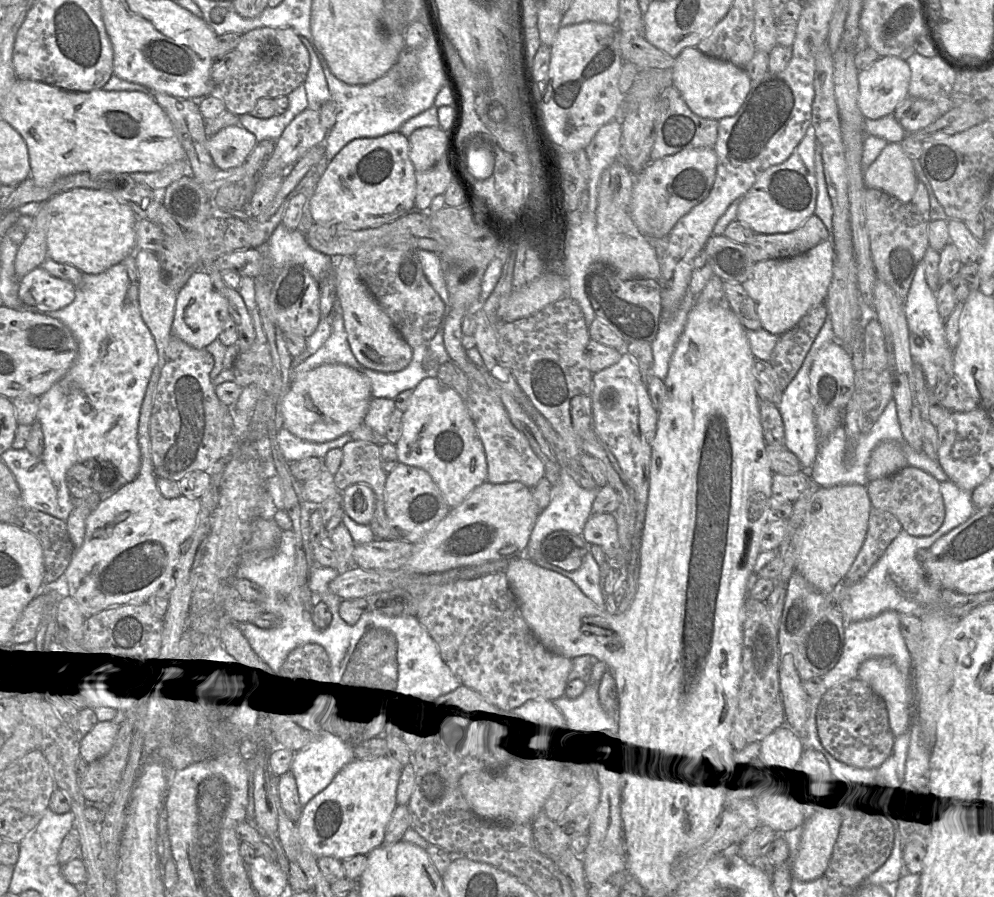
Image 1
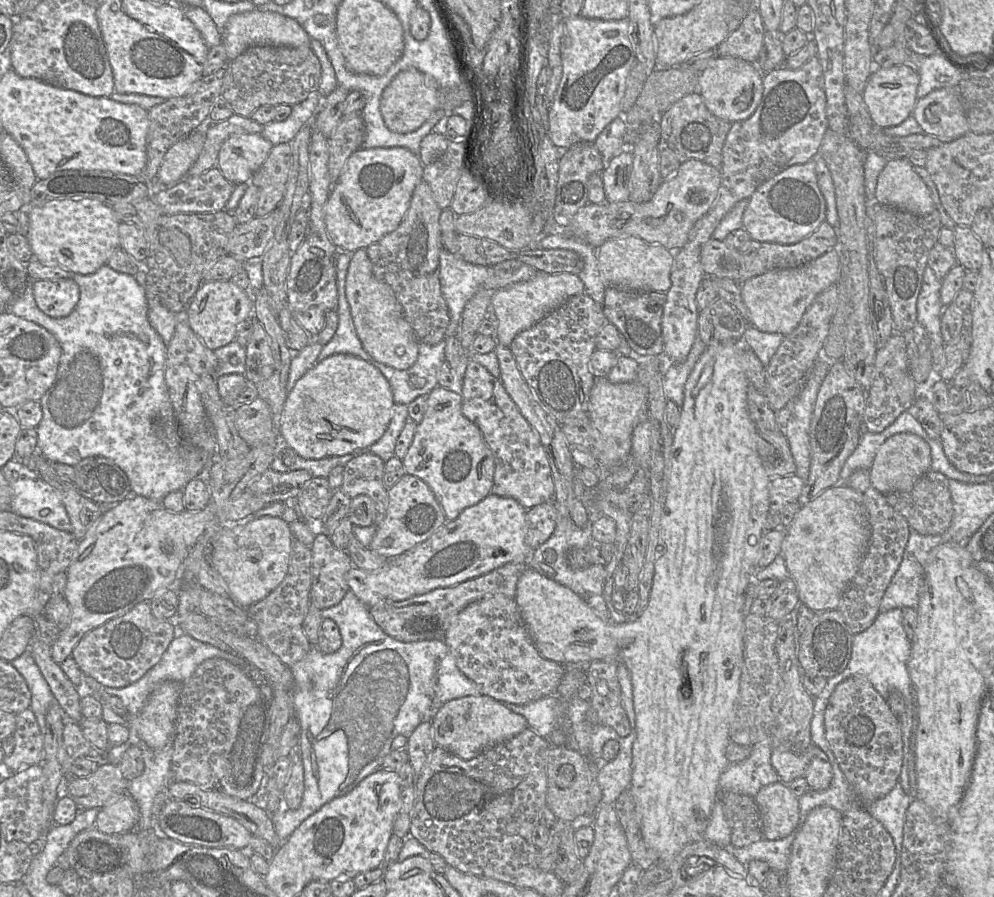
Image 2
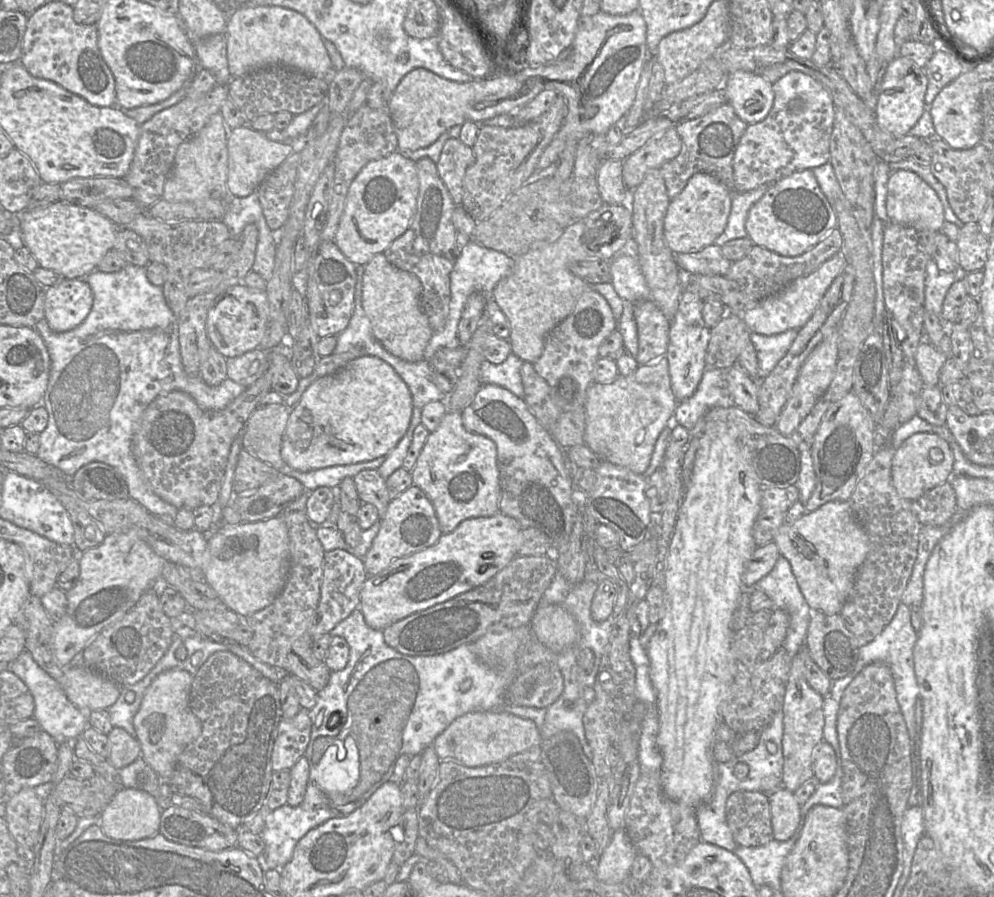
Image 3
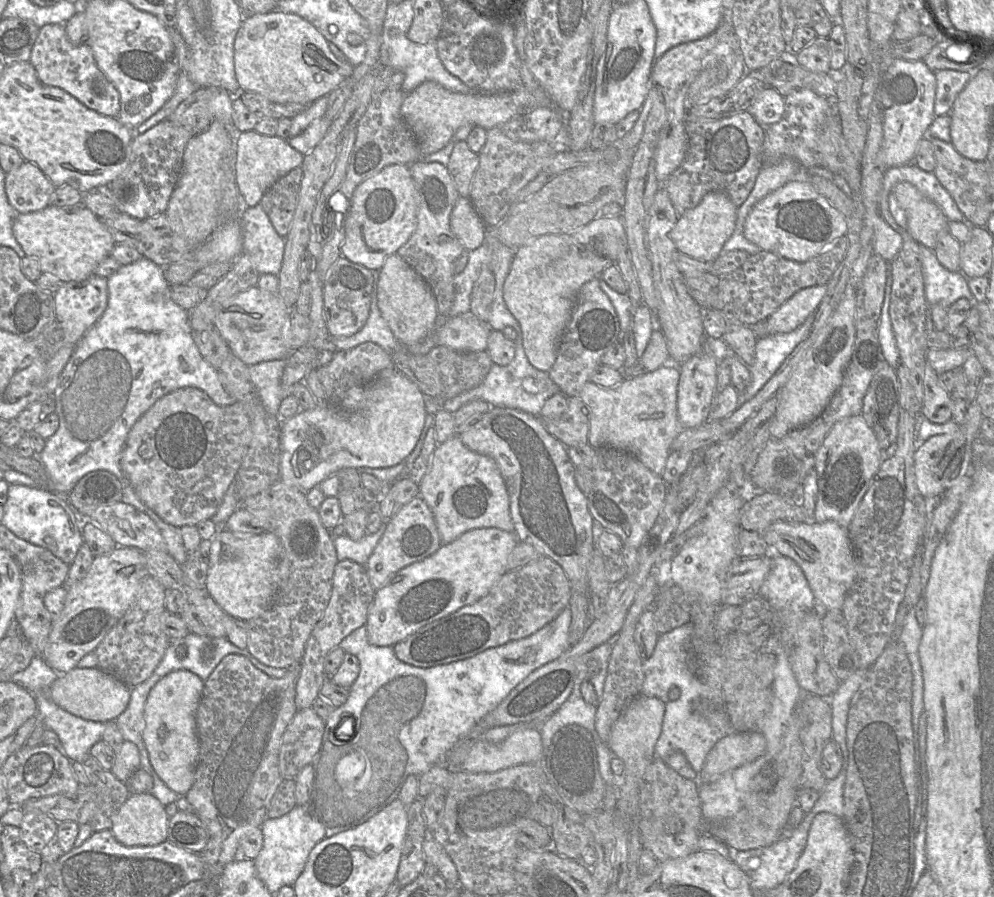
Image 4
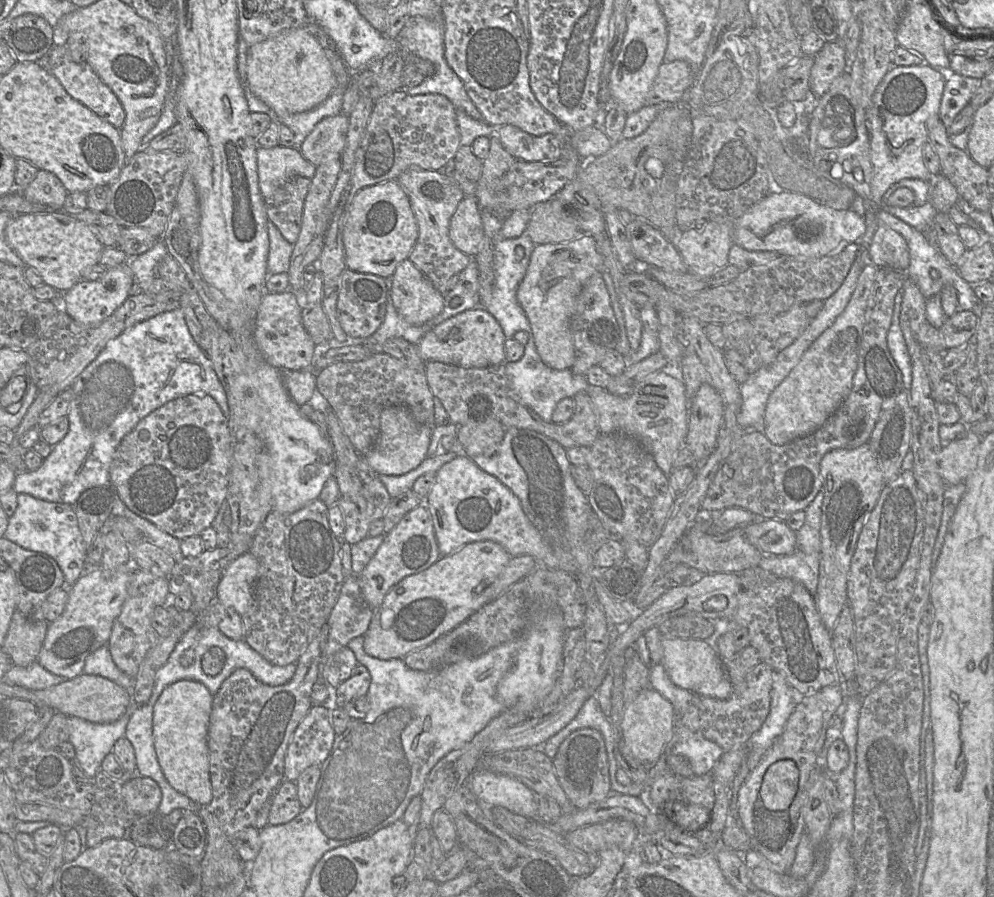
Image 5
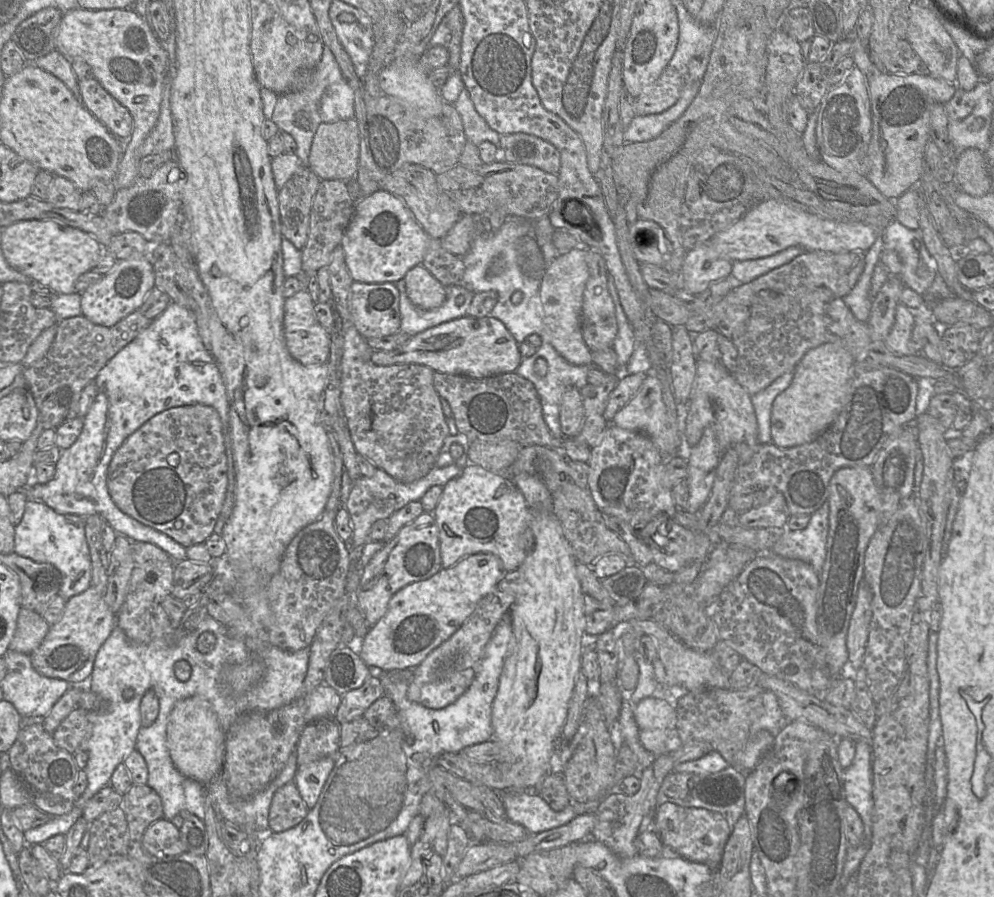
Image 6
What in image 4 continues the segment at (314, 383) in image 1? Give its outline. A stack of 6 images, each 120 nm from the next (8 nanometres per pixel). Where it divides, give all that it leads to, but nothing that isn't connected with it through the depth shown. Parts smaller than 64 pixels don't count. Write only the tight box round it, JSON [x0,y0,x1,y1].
[280,367,425,492]

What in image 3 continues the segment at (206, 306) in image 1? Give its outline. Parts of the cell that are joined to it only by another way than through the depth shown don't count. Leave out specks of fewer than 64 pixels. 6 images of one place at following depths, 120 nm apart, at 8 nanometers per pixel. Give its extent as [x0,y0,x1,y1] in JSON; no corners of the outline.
[207,284,269,358]

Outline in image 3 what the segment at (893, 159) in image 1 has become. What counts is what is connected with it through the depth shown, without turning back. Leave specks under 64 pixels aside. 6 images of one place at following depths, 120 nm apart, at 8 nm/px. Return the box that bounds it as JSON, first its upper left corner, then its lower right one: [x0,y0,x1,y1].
[886,170,944,232]

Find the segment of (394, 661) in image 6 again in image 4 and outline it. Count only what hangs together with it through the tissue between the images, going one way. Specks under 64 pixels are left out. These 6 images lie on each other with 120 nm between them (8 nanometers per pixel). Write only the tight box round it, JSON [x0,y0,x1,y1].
[365,527,518,647]

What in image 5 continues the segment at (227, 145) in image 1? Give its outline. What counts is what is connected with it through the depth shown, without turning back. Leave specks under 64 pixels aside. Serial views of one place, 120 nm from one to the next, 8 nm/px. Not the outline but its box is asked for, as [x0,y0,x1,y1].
[257,145,316,200]

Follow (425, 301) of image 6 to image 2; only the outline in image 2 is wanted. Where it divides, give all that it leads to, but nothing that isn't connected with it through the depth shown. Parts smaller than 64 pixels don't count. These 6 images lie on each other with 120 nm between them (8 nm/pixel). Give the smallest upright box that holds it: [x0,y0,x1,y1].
[345,249,419,369]

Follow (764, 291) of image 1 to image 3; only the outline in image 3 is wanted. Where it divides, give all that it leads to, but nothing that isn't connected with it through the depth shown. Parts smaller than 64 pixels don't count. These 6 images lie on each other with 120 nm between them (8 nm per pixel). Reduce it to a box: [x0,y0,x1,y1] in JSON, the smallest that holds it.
[742,252,845,335]

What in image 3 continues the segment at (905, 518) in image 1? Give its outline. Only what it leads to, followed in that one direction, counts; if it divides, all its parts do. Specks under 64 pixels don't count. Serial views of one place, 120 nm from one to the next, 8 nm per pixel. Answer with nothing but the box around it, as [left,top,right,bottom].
[911,481,956,526]

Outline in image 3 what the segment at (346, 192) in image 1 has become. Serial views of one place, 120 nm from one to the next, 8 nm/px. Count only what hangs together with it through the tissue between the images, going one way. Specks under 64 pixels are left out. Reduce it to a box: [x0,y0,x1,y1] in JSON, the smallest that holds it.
[334,151,418,265]

